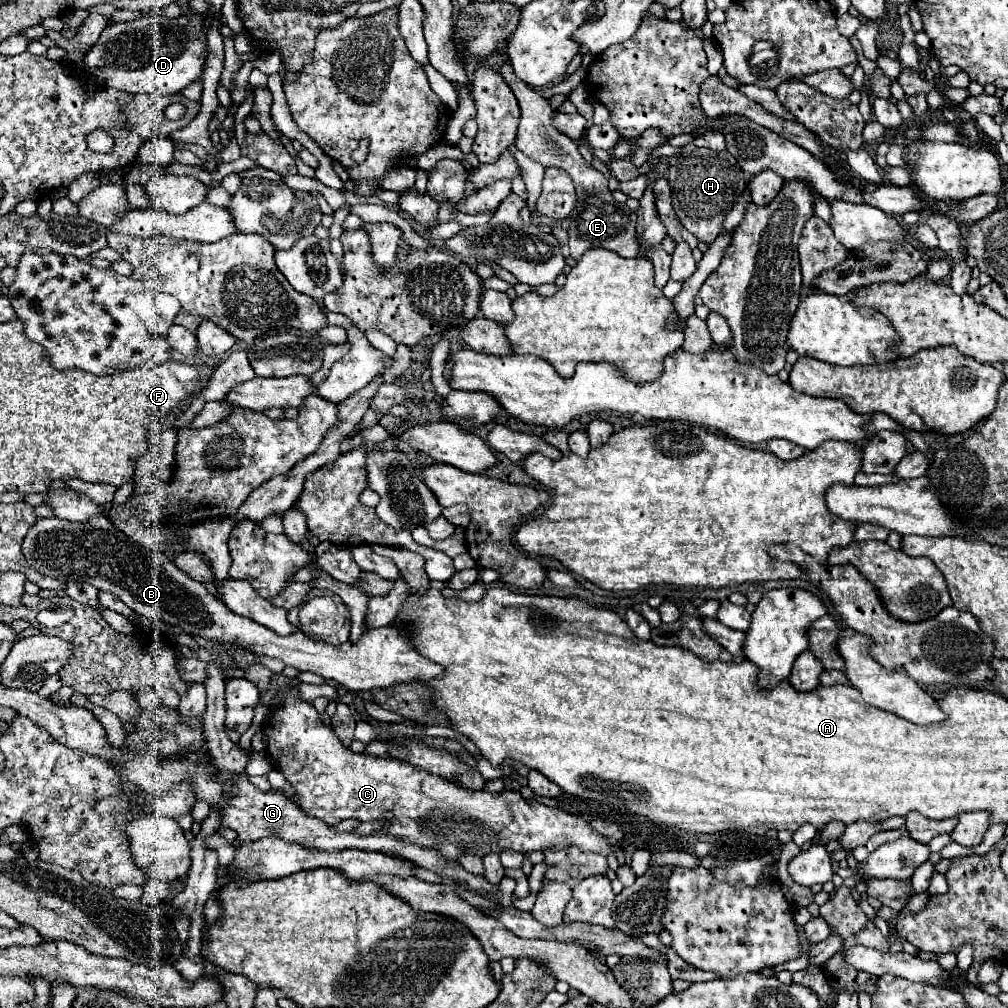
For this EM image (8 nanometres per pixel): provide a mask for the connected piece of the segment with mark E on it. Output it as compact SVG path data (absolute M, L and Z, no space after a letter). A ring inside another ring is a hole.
M503 52L501 54L503 62L501 62L501 74L505 78L505 82L511 86L513 94L519 100L519 108L521 108L521 122L519 122L519 132L517 132L517 148L521 152L525 152L529 158L533 158L535 162L543 164L543 166L555 166L565 170L577 188L577 204L575 210L571 212L573 224L569 228L569 246L571 246L571 256L575 260L579 260L589 248L607 248L617 252L619 256L625 258L633 258L633 256L647 256L653 266L655 266L655 284L657 286L665 286L669 280L669 264L671 264L671 256L663 250L663 246L653 246L643 250L643 242L635 230L637 224L637 214L629 214L627 206L621 206L613 200L609 188L607 188L607 178L595 170L591 164L587 164L583 160L583 156L579 154L577 144L565 136L563 132L559 132L553 126L553 118L557 114L557 110L551 108L549 98L545 98L541 92L533 90L531 86L527 86L523 80L519 80L515 76L515 72L511 70L511 60L509 56Z

